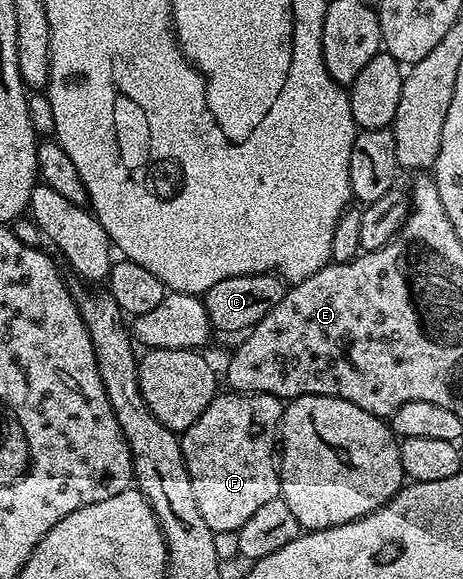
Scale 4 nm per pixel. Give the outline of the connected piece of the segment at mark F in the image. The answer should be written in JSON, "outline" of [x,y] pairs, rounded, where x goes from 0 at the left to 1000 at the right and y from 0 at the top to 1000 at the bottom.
{"outline":[[[508,675],[477,677],[464,689],[449,698],[445,710],[428,717],[428,724],[406,741],[395,743],[389,755],[389,777],[397,788],[397,805],[410,820],[410,841],[419,841],[419,862],[428,869],[428,883],[436,883],[436,896],[445,896],[445,910],[454,910],[469,924],[508,922],[512,914],[566,876],[566,869],[583,869],[583,862],[605,858],[605,820],[600,815],[600,796],[592,784],[600,775],[600,743],[605,737],[605,717],[609,712],[607,687],[592,684],[590,679],[512,679]]]}

